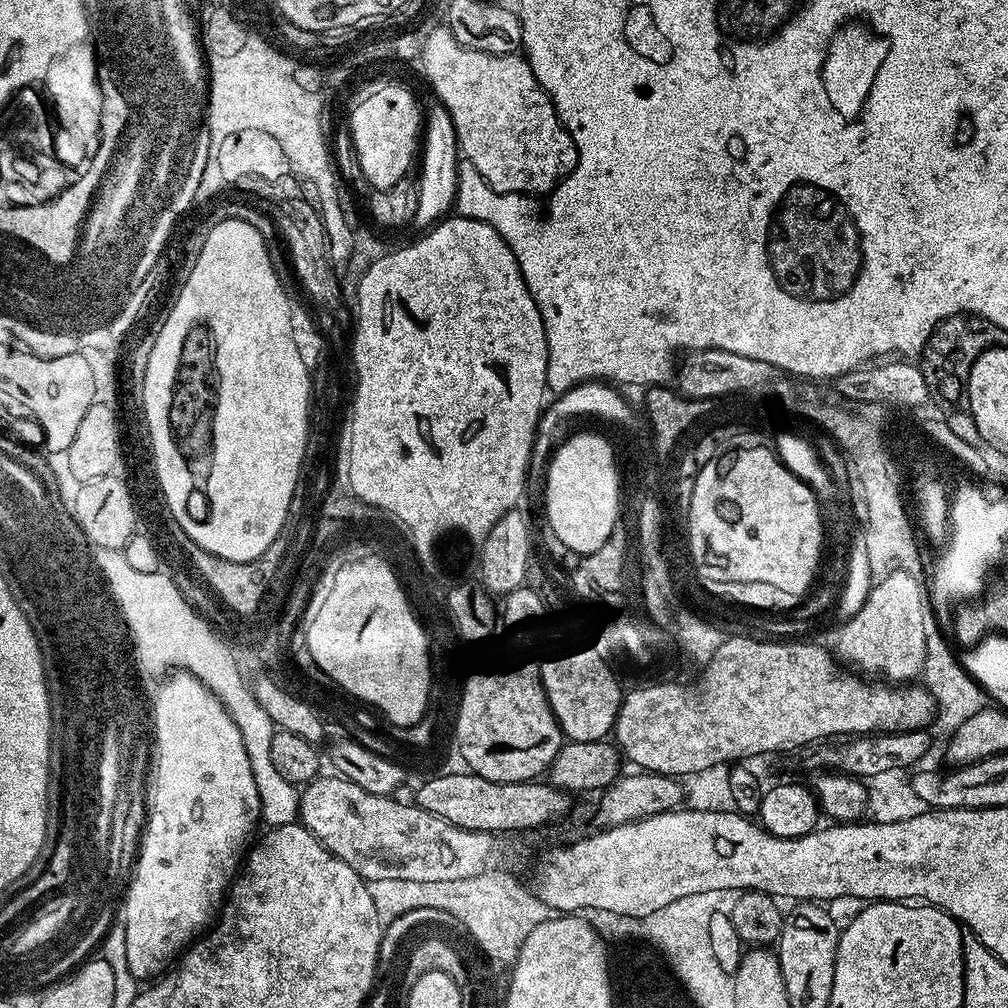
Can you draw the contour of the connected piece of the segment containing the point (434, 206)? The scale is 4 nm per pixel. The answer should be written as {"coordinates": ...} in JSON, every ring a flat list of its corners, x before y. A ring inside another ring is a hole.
{"coordinates":[[439,102,433,105,429,112,427,109,424,122,424,141,420,156,422,172,416,182,418,187,417,208,412,221,414,226,422,226,421,228,428,228,437,223,455,205,457,166,460,161,459,144,449,112]]}

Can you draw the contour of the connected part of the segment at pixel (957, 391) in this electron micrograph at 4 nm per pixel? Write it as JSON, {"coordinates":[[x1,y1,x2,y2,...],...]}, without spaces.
{"coordinates":[[950,315,940,320,920,353,918,365,930,389,931,395,946,402,956,402,963,397,972,363,989,348,991,343,1001,342,1002,333,989,320,980,316]]}

